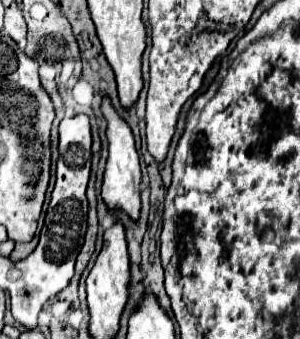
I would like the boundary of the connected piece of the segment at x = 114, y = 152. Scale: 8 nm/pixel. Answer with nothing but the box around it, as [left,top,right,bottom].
[102,97,142,221]

